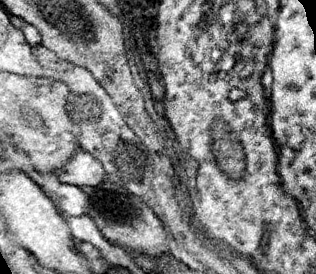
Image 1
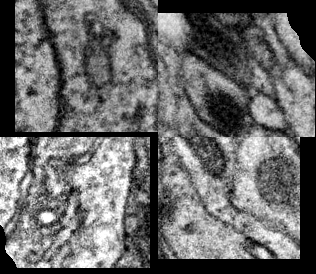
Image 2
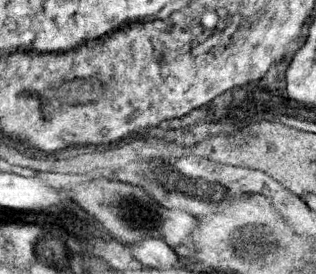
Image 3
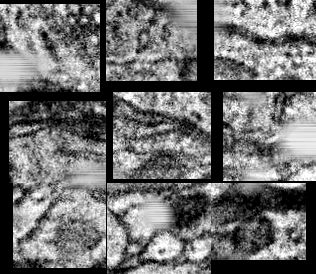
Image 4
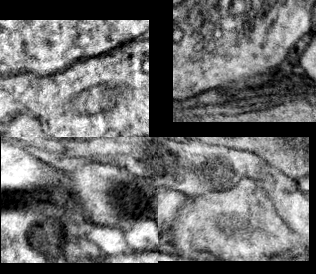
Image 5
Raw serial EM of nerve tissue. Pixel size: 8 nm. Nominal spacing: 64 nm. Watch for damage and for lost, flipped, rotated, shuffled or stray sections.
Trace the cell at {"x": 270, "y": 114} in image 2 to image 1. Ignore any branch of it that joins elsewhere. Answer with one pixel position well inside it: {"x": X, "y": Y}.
{"x": 73, "y": 201}

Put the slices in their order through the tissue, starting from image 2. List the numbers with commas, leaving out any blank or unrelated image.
2, 3, 4, 5, 1

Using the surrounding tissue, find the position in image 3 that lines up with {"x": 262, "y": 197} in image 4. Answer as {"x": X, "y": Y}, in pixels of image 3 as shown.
{"x": 40, "y": 212}

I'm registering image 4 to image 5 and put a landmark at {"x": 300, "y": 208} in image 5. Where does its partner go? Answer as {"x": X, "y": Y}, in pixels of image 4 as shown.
{"x": 25, "y": 215}

